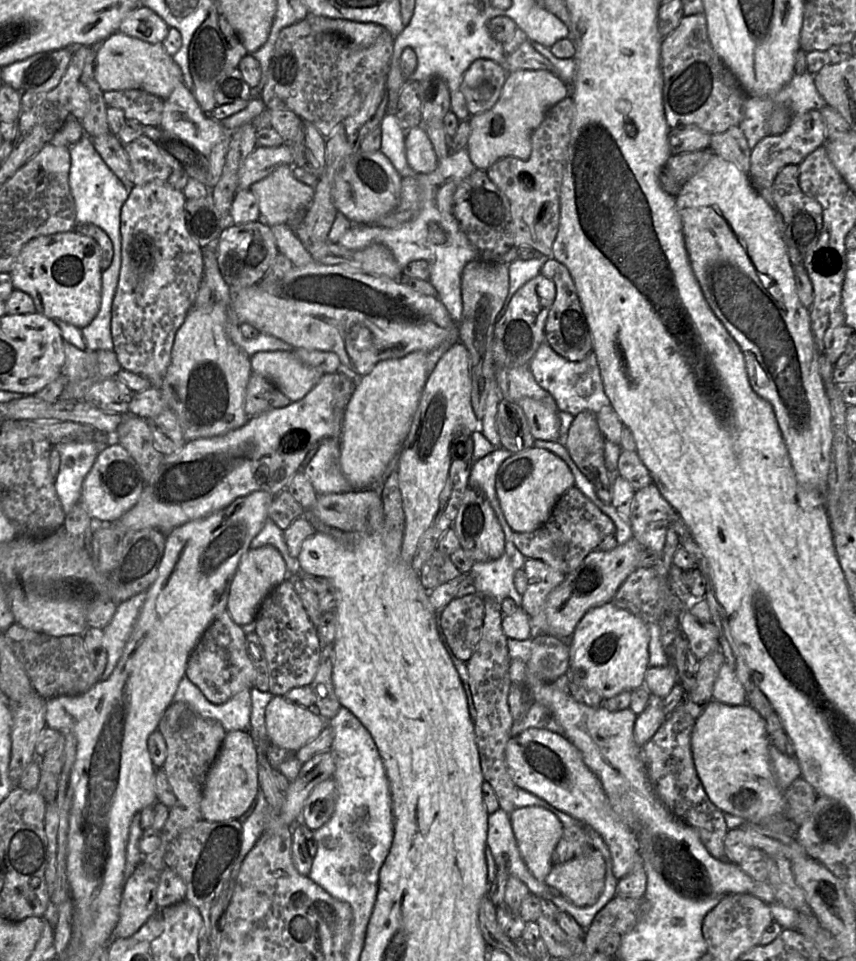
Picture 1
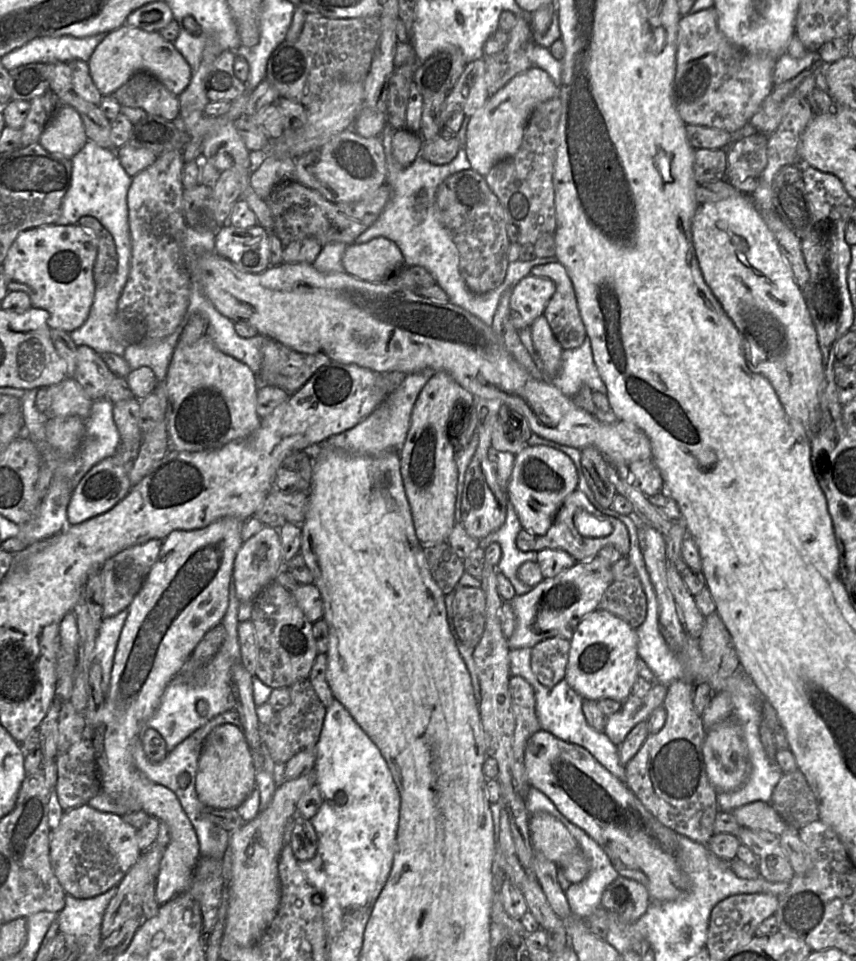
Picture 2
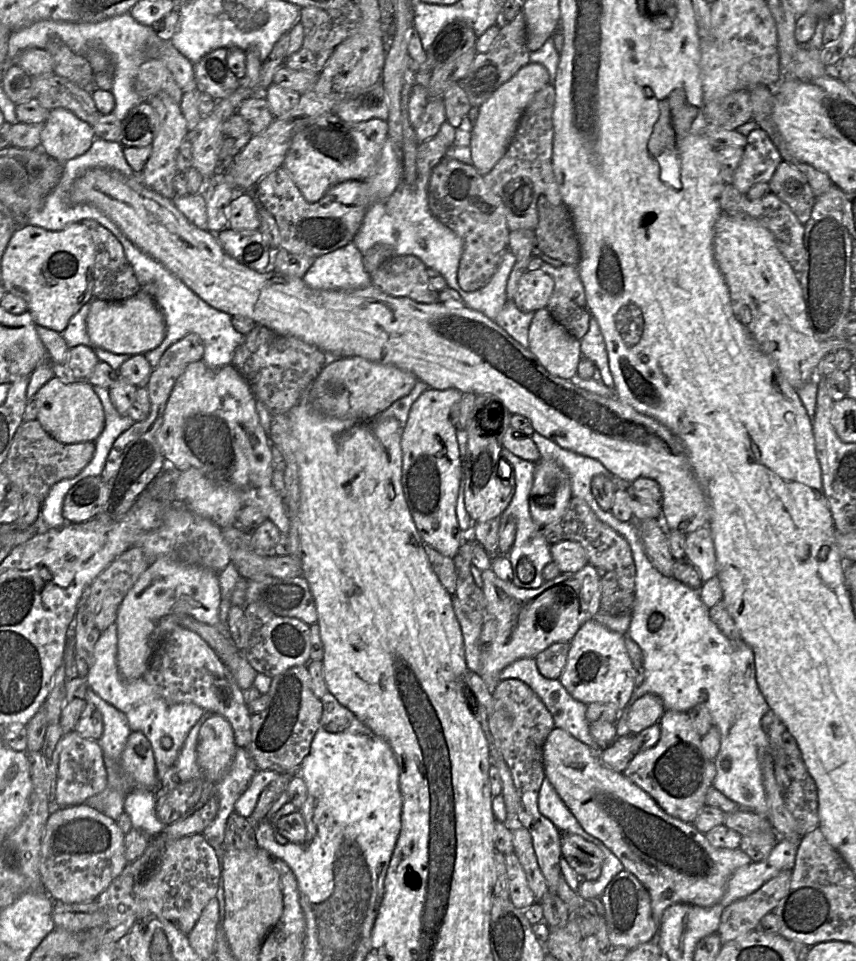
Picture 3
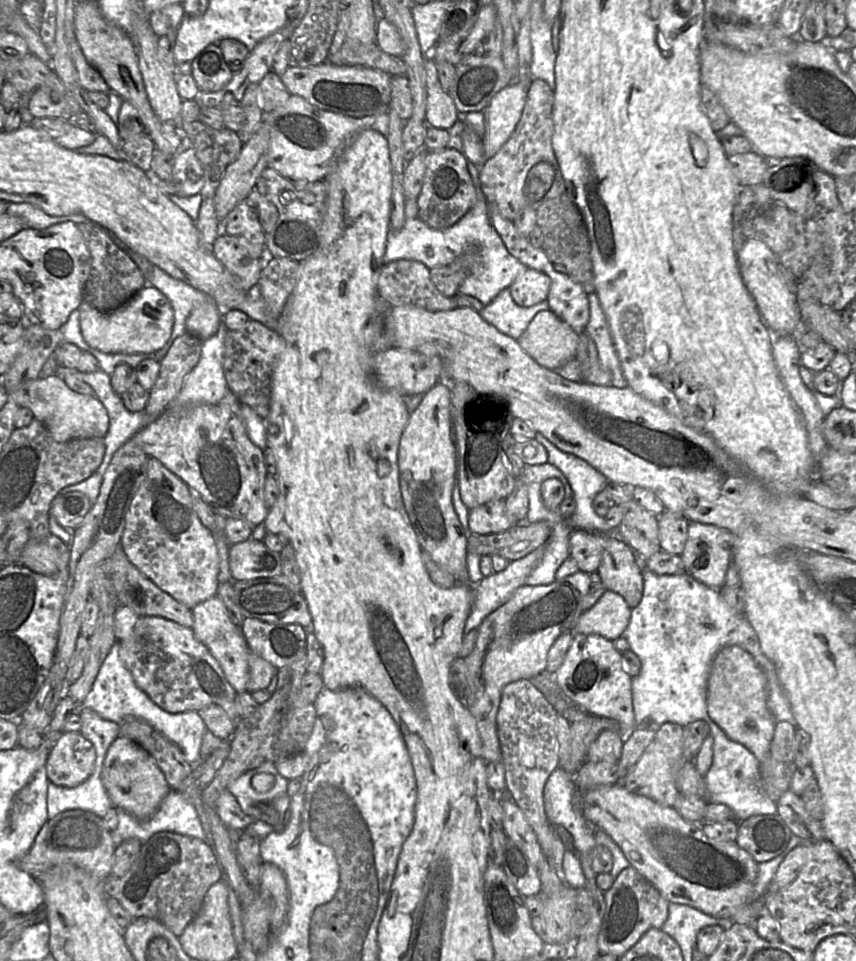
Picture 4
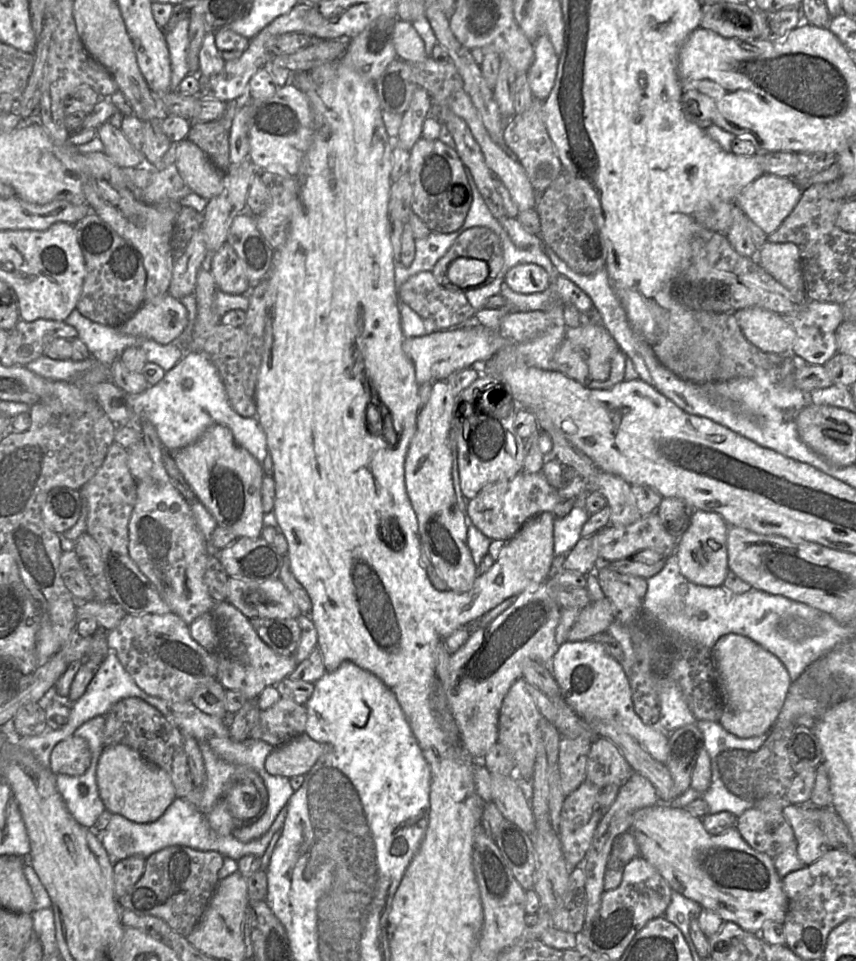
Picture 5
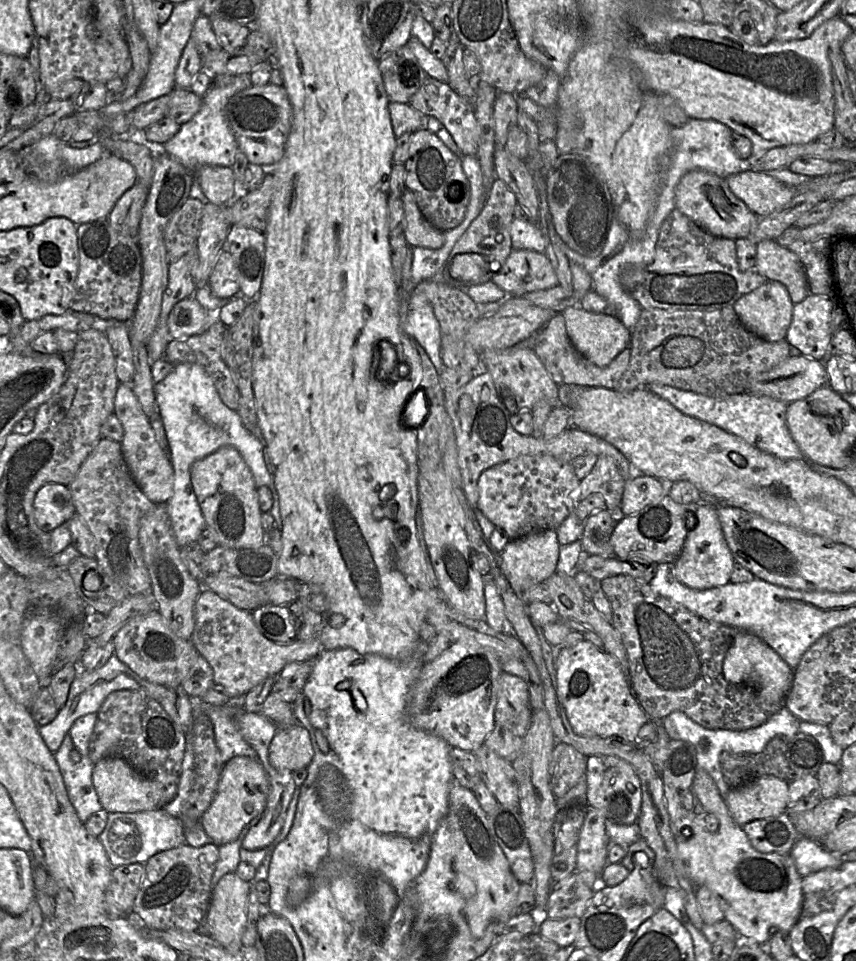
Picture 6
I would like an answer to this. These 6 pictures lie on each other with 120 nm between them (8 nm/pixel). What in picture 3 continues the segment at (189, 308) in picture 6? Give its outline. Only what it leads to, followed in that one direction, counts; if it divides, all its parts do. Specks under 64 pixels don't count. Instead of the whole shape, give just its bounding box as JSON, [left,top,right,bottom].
[86,290,166,355]

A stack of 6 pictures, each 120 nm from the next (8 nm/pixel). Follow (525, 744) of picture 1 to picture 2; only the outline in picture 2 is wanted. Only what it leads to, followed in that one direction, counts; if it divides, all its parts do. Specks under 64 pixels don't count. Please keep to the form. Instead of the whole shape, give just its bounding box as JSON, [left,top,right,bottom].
[524,730,687,902]

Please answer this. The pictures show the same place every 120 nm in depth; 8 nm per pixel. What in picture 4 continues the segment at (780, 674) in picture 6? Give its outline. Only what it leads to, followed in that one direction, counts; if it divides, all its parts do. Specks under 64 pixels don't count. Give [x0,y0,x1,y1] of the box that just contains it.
[707,646,776,763]

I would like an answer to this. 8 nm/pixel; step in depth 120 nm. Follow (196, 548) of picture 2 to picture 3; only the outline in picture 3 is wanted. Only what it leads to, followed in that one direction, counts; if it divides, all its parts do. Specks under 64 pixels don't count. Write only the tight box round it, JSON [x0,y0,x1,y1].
[117,556,221,680]

